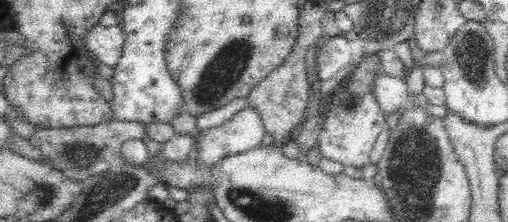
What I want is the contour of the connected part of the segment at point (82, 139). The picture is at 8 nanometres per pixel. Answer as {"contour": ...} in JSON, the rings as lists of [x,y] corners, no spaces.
{"contour":[[[116,119],[98,125],[69,128],[38,128],[27,140],[42,150],[48,160],[47,165],[59,170],[65,177],[76,182],[108,172],[116,163],[120,163],[121,147],[124,141],[143,139],[149,149],[149,156],[157,155],[163,143],[148,137],[146,126],[142,122],[125,122]]]}

